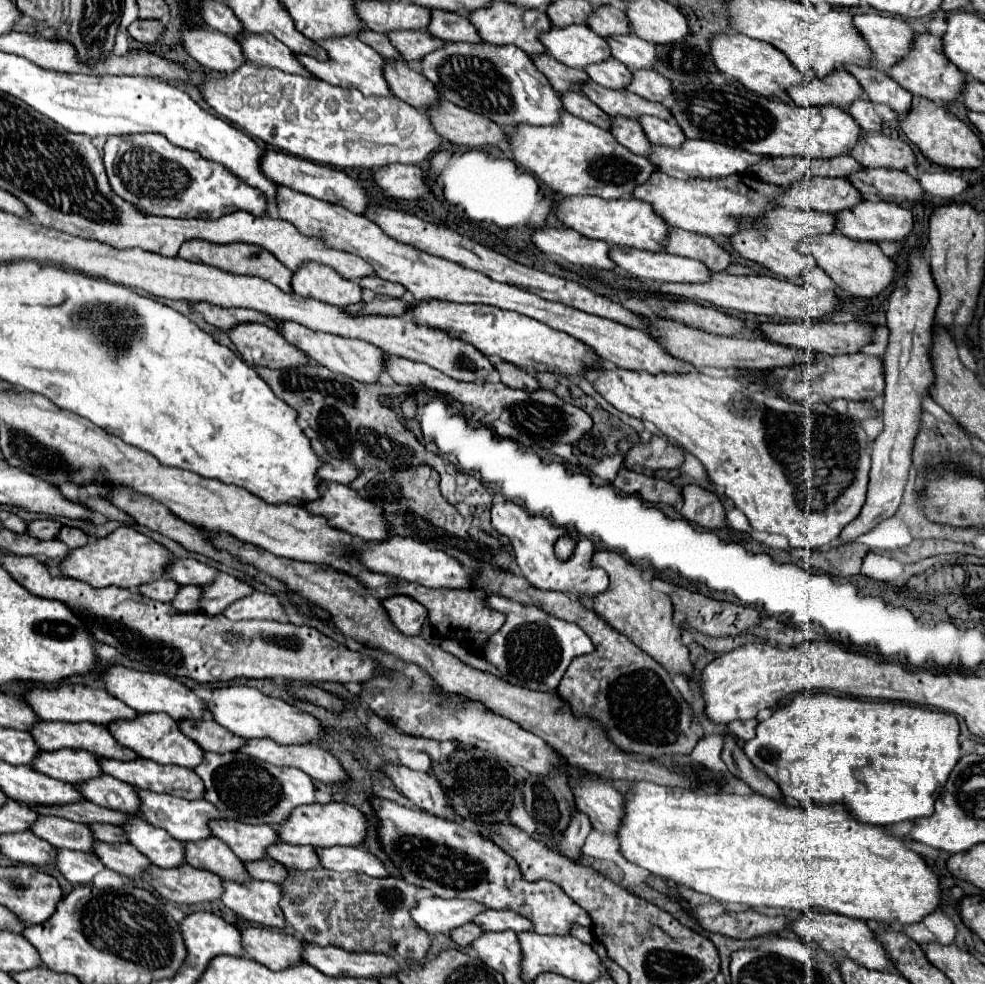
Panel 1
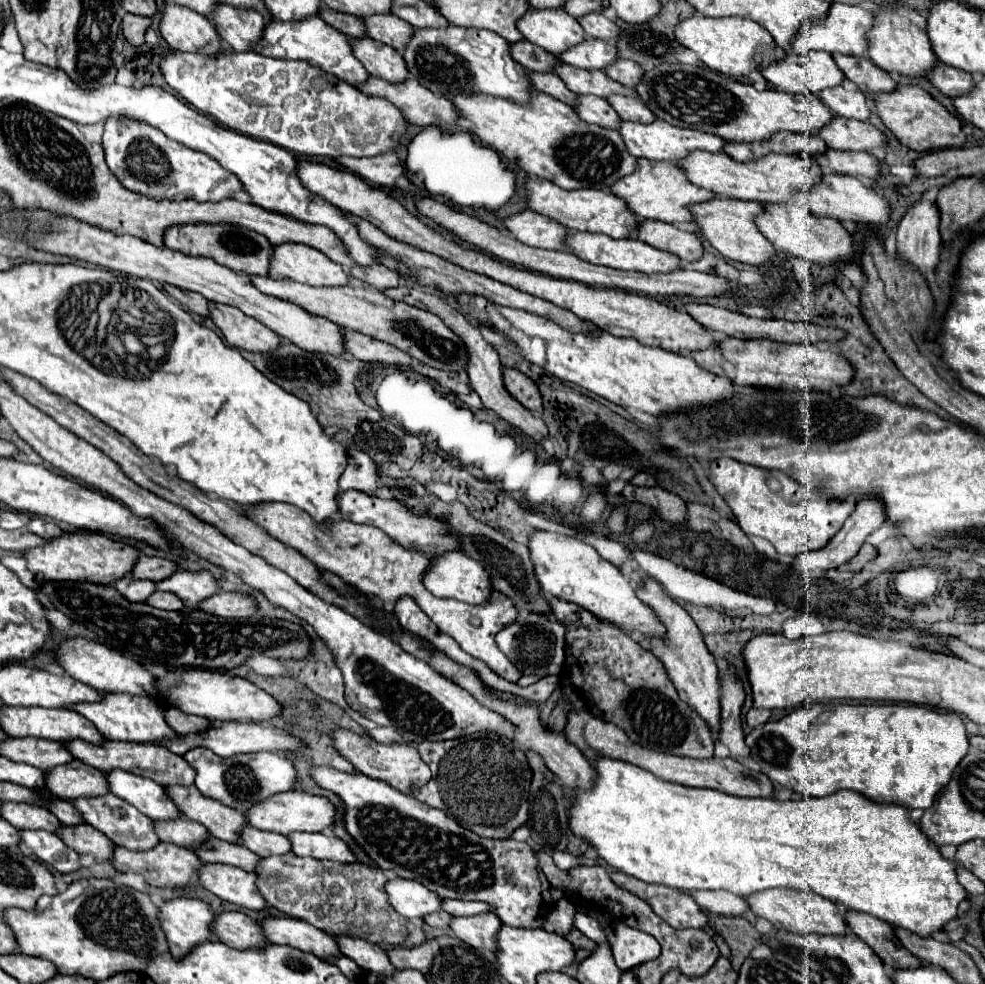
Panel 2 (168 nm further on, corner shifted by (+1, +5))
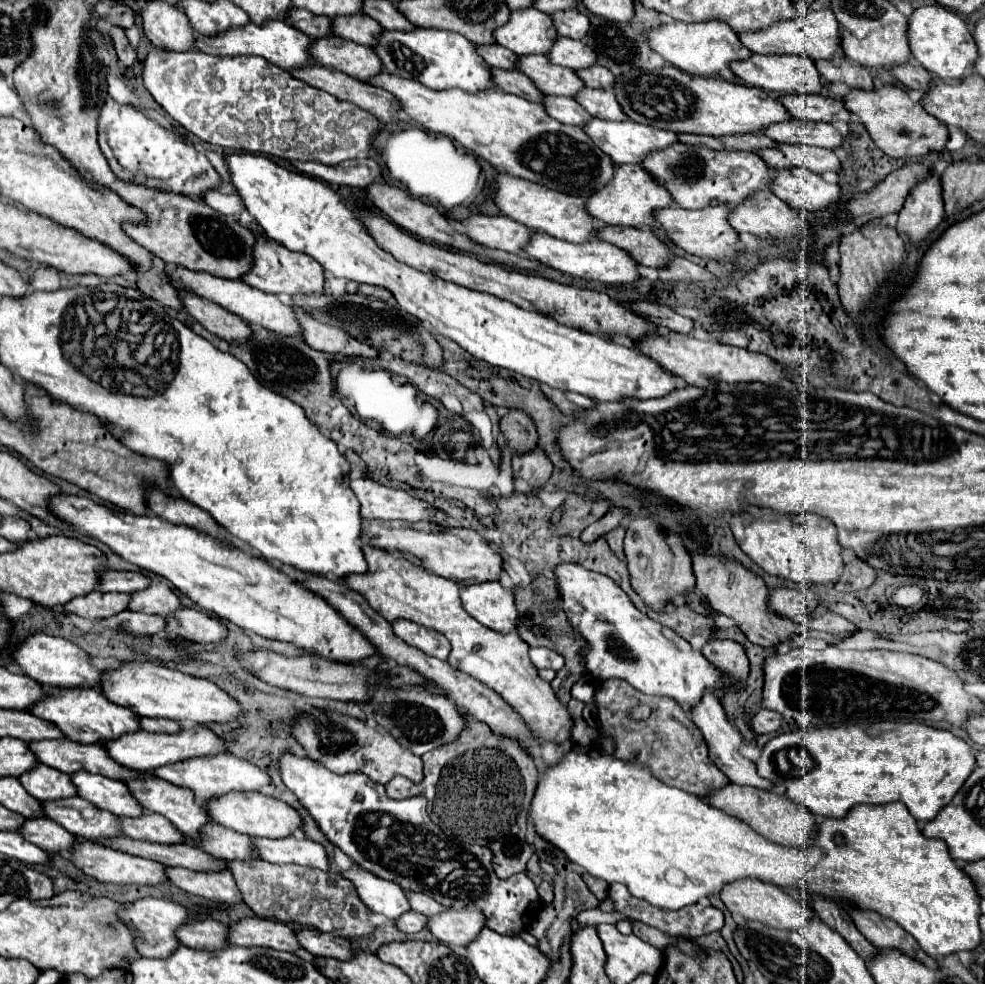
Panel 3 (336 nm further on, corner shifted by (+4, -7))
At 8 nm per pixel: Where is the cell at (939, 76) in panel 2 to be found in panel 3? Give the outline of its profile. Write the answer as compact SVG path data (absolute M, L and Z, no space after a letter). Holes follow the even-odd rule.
M910 60L908 64L902 64L902 66L894 66L892 68L892 72L894 72L894 76L904 84L904 86L908 86L908 88L912 88L912 90L922 90L922 92L926 92L926 86L930 86L930 74L928 74L928 70L924 70L922 66L920 66L920 62L916 62L916 60Z

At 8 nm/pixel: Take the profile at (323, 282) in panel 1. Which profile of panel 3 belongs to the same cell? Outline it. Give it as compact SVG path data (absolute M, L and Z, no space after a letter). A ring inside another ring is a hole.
M258 238L254 246L254 264L252 270L242 278L252 288L258 288L268 294L320 294L324 290L324 270L306 254L294 254L284 246L278 246L274 240Z

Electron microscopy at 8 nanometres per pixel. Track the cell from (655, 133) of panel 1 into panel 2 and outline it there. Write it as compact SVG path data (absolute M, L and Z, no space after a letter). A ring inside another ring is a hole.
M611 94L605 98L611 108L623 118L623 120L631 120L631 122L653 122L655 116L653 112L643 106L643 102L639 98L633 96L621 96L621 94Z

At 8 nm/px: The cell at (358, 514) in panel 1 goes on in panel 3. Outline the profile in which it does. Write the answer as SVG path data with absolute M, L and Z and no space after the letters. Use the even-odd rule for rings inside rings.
M362 520L362 536L368 536L368 544L376 548L410 554L418 558L428 572L454 580L458 584L478 584L498 580L502 572L500 554L492 550L476 530L470 528L434 526L434 522L402 522L402 526L396 526L396 522Z

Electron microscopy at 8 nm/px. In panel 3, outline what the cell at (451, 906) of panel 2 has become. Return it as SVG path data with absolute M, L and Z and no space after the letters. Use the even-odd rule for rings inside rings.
M408 892L408 900L414 912L420 912L424 916L434 916L434 914L442 914L442 910L446 910L440 902L436 902L434 898L420 894L420 892Z

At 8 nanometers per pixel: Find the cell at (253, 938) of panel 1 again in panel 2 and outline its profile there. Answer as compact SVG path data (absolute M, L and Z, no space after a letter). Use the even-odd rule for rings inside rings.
M221 912L219 916L215 916L211 928L213 934L217 934L217 940L229 944L231 948L243 950L267 944L261 934L259 922L251 920L241 912Z

